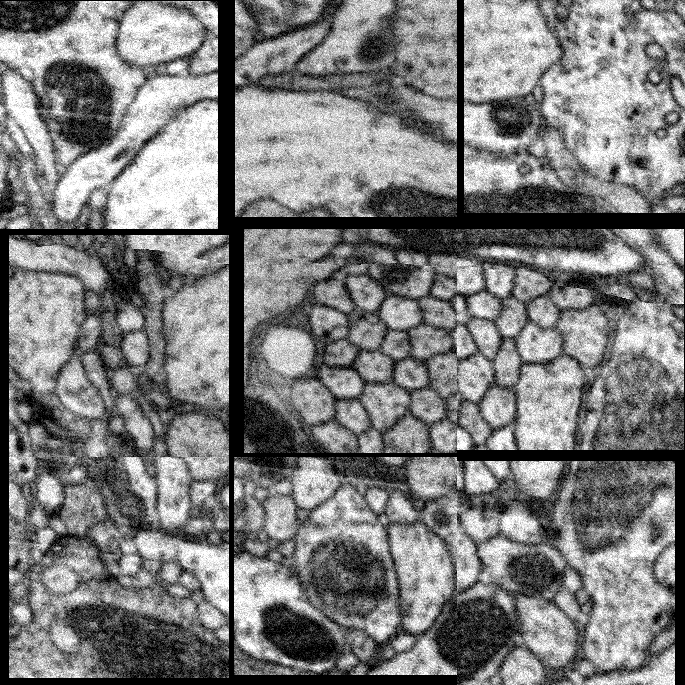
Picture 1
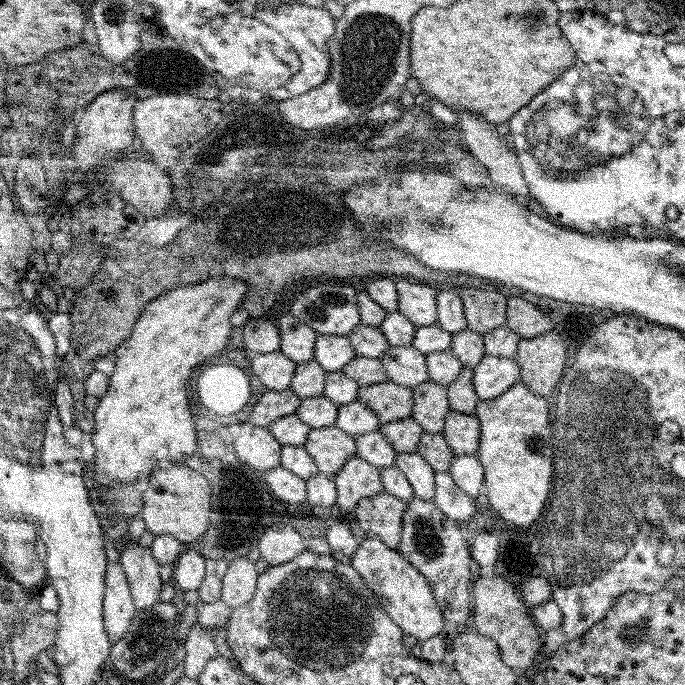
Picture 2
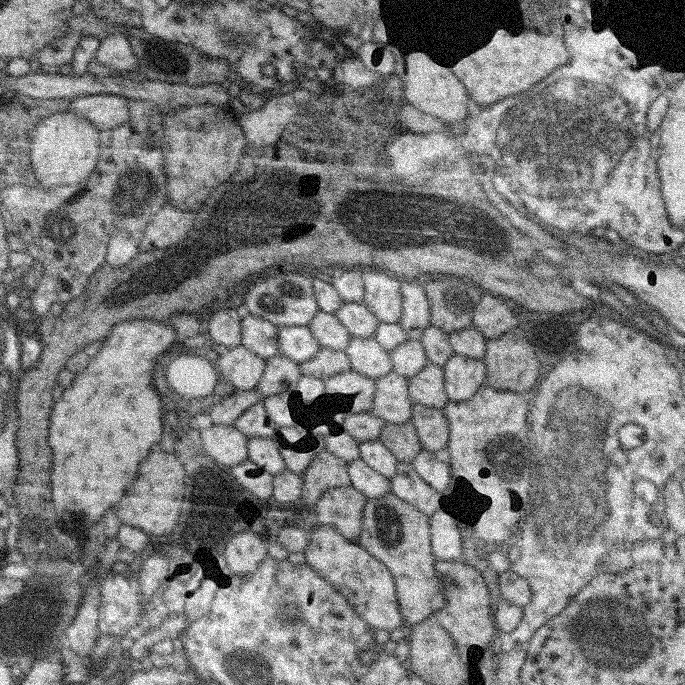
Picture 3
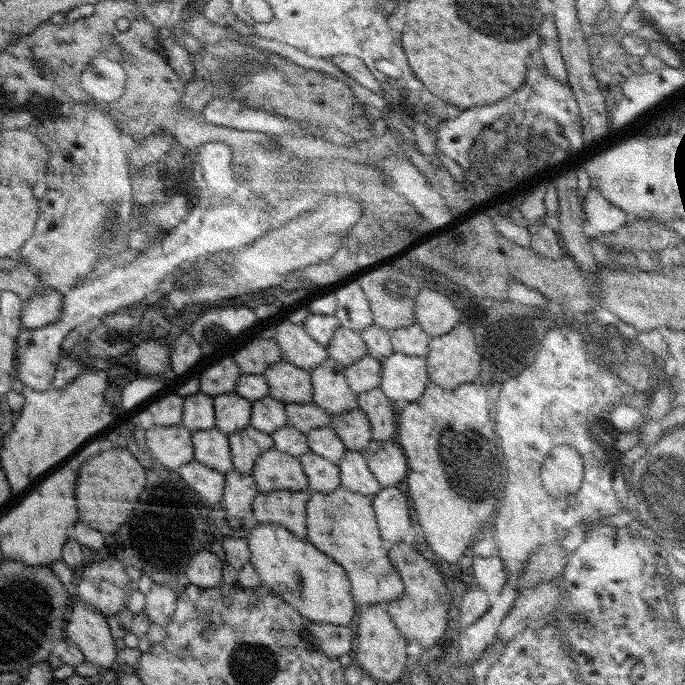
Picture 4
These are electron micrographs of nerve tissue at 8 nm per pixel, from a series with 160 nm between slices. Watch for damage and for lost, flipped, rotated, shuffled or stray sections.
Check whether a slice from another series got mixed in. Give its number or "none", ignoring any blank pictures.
none

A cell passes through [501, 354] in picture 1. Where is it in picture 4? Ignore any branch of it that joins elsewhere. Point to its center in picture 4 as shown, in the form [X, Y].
[365, 376]

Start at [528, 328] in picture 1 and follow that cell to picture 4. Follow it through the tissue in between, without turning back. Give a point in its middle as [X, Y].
[404, 376]

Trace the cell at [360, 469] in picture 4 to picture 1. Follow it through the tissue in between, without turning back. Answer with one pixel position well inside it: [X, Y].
[477, 478]

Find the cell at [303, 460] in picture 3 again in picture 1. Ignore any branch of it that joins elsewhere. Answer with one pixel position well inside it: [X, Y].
[386, 404]

